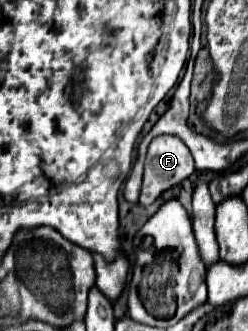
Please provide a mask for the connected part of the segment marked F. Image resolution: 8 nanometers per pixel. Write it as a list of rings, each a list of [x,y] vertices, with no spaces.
[[[160,135],[150,143],[140,205],[152,205],[164,191],[182,183],[194,173],[194,159],[180,143],[180,139],[172,139],[170,135]]]

